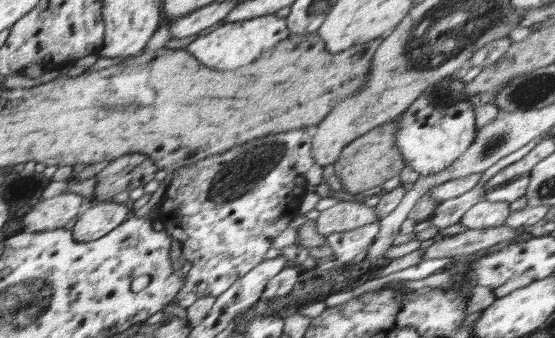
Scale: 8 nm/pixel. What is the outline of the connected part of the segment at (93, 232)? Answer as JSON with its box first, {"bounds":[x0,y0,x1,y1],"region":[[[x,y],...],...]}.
{"bounds":[71,200,128,242],"region":[[[112,200],[88,204],[71,229],[73,238],[77,242],[100,239],[128,218],[128,212],[128,206]]]}

